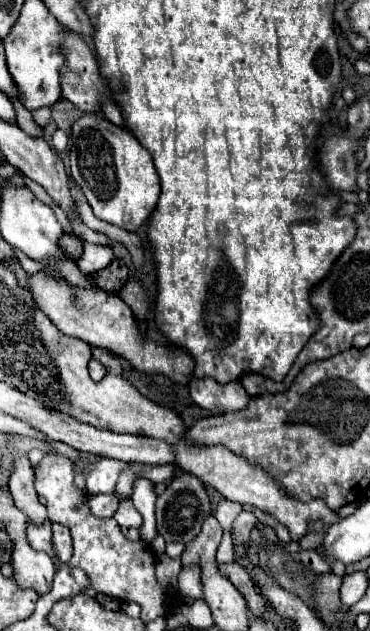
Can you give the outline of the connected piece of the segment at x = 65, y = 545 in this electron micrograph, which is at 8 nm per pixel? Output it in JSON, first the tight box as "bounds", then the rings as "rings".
{"bounds":[53,524,71,564],"rings":[[[53,524],[53,546],[61,564],[67,564],[71,558],[71,532],[63,524]]]}

